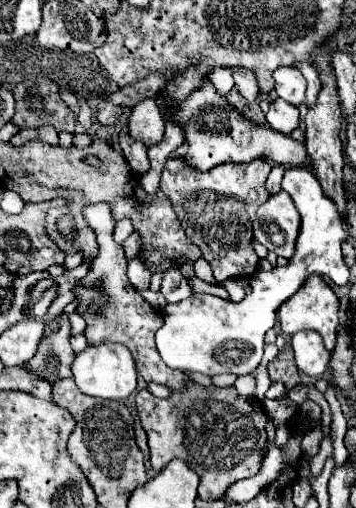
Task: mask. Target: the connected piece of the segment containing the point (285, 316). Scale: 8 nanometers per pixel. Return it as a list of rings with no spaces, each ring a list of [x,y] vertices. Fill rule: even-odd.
[[[309,277],[299,293],[295,293],[295,297],[289,297],[277,311],[277,317],[279,317],[279,323],[281,323],[281,331],[285,335],[293,335],[297,331],[303,331],[303,329],[313,329],[317,331],[321,337],[323,337],[323,343],[327,347],[327,351],[333,351],[335,343],[337,343],[337,329],[339,329],[339,299],[337,295],[333,293],[333,289],[319,277]]]

